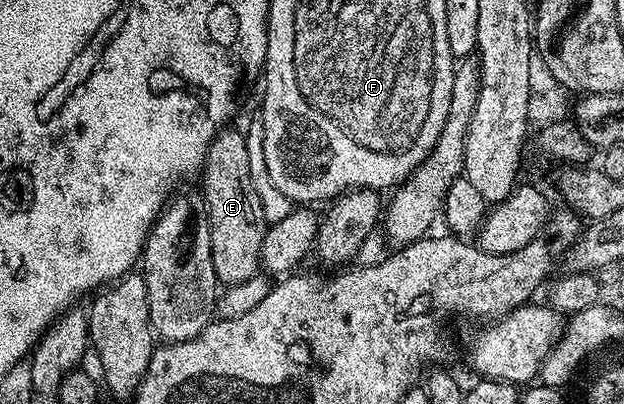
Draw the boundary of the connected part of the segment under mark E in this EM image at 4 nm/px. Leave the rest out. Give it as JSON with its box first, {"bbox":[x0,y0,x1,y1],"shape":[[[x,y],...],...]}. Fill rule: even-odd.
{"bbox":[202,128,269,286],"shape":[[[221,128],[204,156],[202,196],[208,206],[210,255],[214,259],[216,280],[221,286],[241,284],[261,272],[260,252],[269,223],[262,215],[262,199],[254,191],[250,171],[250,141],[243,132]]]}

